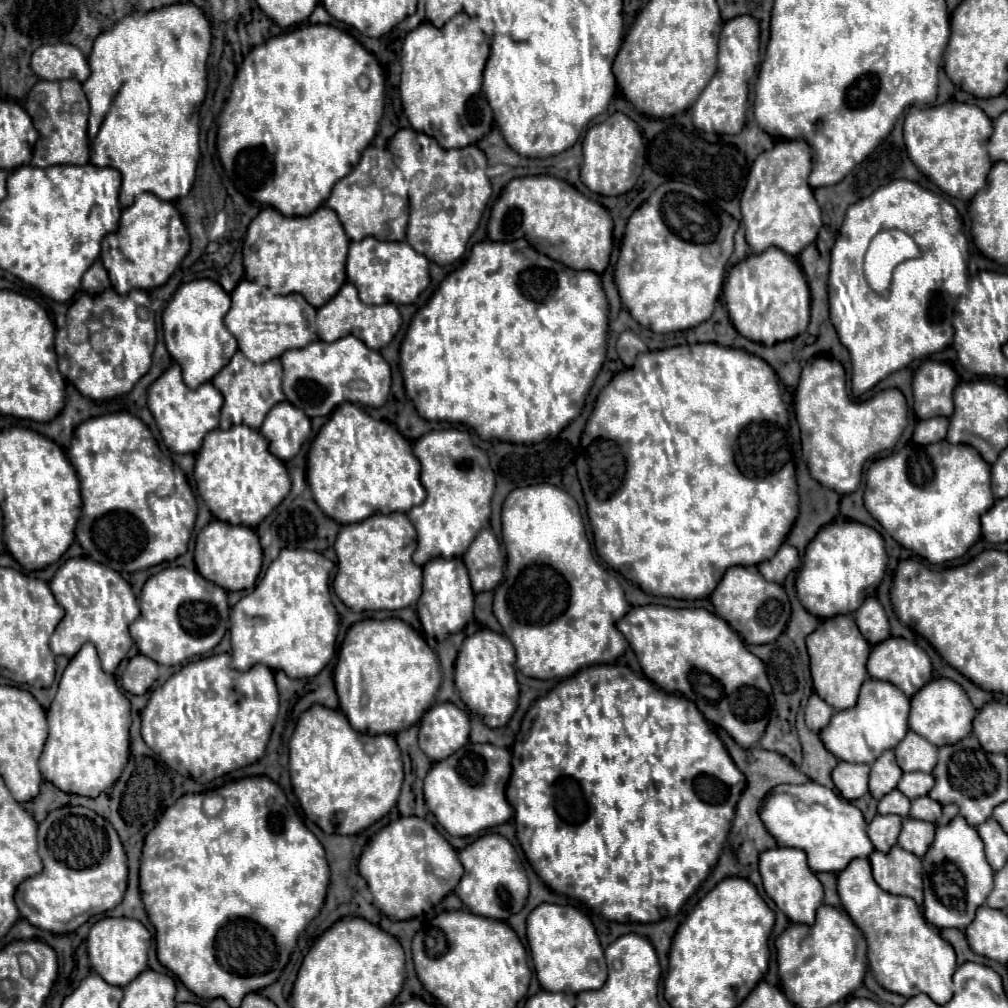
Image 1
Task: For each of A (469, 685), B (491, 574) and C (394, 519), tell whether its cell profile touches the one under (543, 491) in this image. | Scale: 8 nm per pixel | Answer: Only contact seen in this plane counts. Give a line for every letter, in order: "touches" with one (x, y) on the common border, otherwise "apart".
A: touches (514, 650)
B: touches (504, 562)
C: apart

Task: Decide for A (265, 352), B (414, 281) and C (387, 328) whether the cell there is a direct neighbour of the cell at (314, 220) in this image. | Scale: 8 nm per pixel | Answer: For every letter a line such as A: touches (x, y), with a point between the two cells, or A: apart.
A: touches (281, 294)
B: touches (345, 261)
C: touches (332, 296)

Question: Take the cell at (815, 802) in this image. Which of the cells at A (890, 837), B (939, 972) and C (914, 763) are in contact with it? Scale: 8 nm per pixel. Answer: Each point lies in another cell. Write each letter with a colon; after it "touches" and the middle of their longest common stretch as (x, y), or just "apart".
A: touches (869, 838)
B: touches (850, 861)
C: apart

